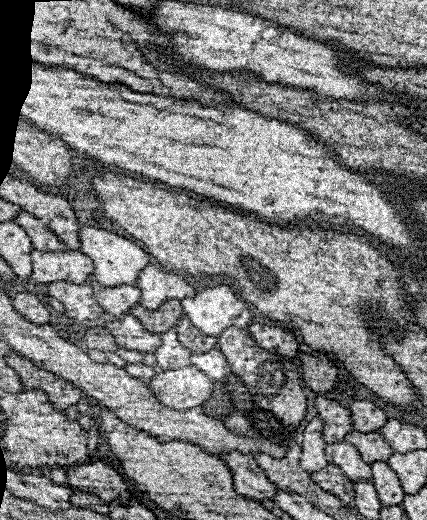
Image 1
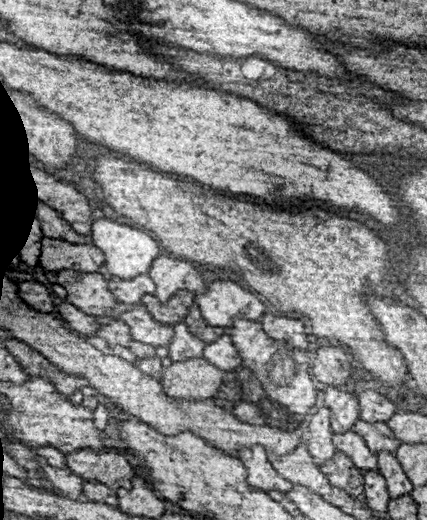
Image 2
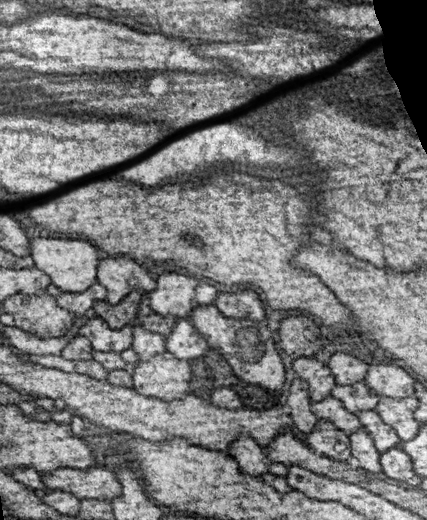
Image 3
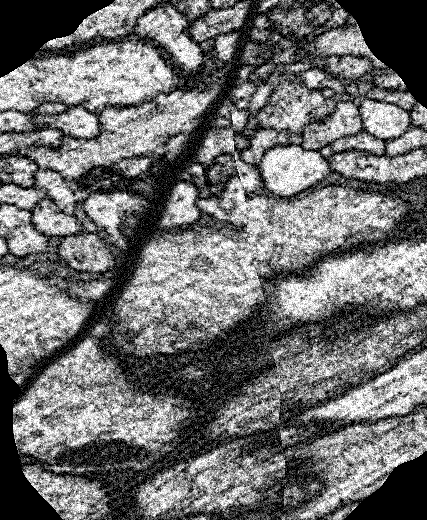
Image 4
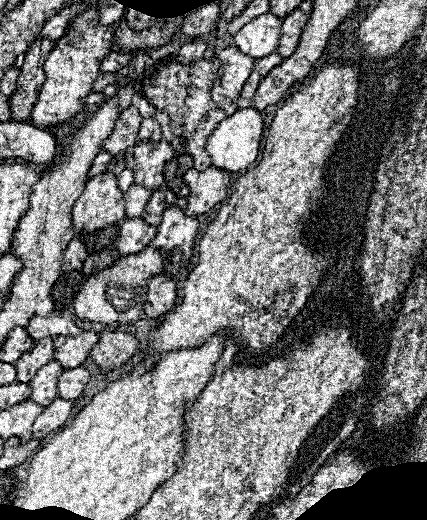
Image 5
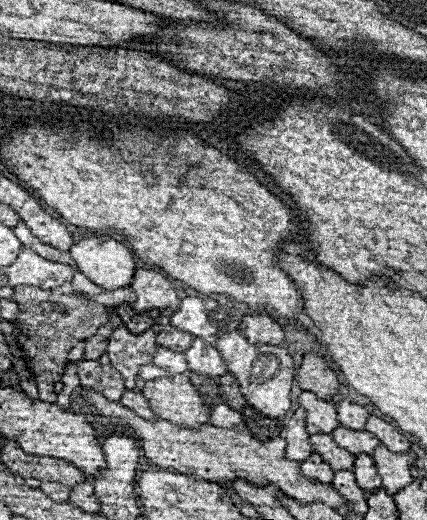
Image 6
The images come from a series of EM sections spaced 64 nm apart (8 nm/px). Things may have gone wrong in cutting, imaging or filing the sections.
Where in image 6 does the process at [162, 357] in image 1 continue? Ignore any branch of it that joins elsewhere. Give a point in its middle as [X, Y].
[173, 362]

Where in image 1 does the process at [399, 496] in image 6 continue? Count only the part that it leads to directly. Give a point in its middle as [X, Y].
[426, 510]

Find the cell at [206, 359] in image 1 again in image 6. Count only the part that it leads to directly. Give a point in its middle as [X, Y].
[203, 359]

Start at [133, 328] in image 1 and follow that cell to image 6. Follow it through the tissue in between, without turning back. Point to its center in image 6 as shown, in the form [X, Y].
[128, 352]

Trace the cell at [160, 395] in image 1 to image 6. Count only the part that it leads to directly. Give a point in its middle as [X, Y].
[175, 399]

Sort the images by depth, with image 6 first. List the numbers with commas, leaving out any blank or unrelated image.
6, 5, 4, 3, 2, 1

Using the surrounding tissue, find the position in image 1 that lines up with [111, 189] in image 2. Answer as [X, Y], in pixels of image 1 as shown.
[101, 200]

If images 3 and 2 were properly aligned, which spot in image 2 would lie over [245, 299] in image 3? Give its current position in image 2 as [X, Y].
[293, 323]

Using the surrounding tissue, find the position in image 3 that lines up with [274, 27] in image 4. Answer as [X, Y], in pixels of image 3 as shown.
[23, 398]

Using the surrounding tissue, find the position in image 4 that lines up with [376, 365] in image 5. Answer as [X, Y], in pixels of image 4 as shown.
[206, 447]

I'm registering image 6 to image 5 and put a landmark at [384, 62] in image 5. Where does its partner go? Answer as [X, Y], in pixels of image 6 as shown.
[16, 116]

